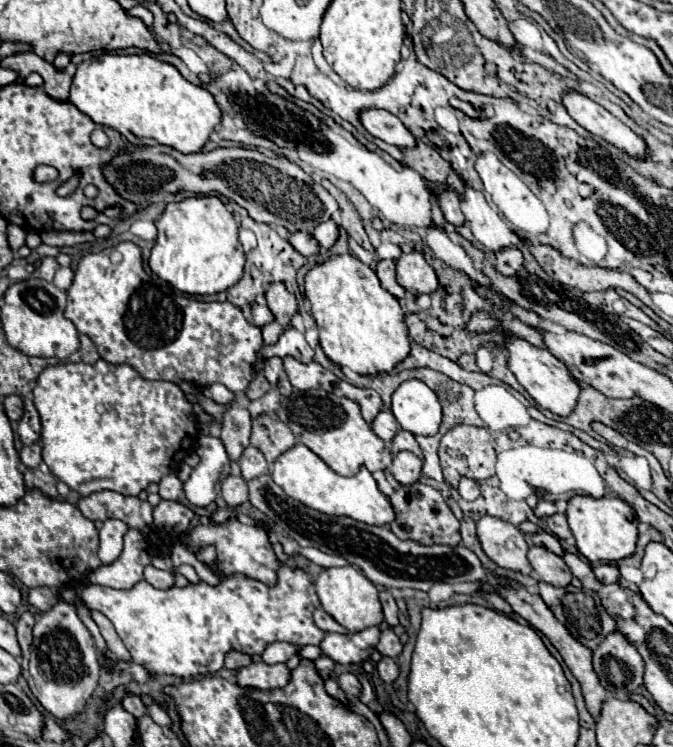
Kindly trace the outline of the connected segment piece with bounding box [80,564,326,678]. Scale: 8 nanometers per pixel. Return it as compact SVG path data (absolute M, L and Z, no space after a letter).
M282 564L274 588L244 580L244 576L220 578L220 586L200 582L170 590L156 590L142 580L130 590L86 586L80 592L80 602L90 610L102 612L114 624L132 662L152 674L174 674L180 678L218 672L224 664L224 654L230 650L254 656L262 654L272 642L306 646L320 644L326 636L312 620L312 612L320 606L314 584L300 568L288 564Z

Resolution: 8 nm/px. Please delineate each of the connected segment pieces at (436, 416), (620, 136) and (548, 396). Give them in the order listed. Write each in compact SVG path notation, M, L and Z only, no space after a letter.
M406 380L392 394L392 414L414 436L434 436L442 422L436 394L422 380Z
M568 92L564 94L564 106L568 114L590 134L606 140L608 144L620 148L628 156L636 160L646 160L648 158L648 146L644 144L642 138L638 138L626 124L622 124L618 118L614 118L606 108L600 104L592 102L590 98L578 94L578 92Z
M506 334L504 348L508 352L510 372L516 376L520 386L538 402L538 406L544 410L550 410L552 414L568 416L572 412L572 408L576 406L580 386L572 376L568 376L568 372L564 372L564 364L560 364L560 360L556 360L548 350L536 348L530 342L516 338L512 334Z

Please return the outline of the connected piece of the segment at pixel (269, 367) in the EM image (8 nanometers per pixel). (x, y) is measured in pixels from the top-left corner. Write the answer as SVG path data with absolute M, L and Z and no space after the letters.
M268 358L268 360L264 360L264 376L268 378L268 382L272 386L276 386L278 376L282 372L284 372L284 366L282 366L282 360L280 358Z

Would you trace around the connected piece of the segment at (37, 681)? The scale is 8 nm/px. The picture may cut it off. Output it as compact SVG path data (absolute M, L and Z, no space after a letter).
M56 602L48 612L42 612L34 624L34 640L30 644L30 690L38 702L58 720L84 710L86 700L98 686L100 664L92 634L82 624L72 604Z

